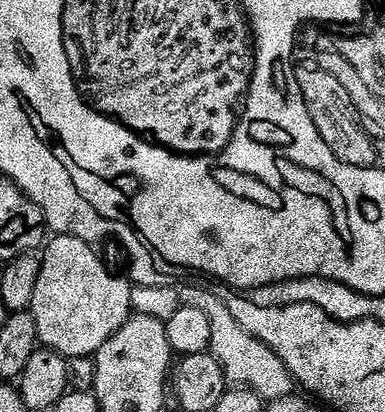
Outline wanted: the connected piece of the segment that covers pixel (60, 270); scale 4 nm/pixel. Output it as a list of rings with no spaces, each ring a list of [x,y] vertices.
[[[57,235],[48,240],[44,251],[45,255],[43,254],[39,269],[39,281],[35,281],[35,297],[31,308],[40,346],[57,351],[68,360],[84,355],[96,356],[97,350],[130,319],[134,310],[132,309],[134,288],[128,278],[125,280],[112,275],[105,268],[104,261],[93,252],[96,251],[94,244],[84,243],[79,237]]]

